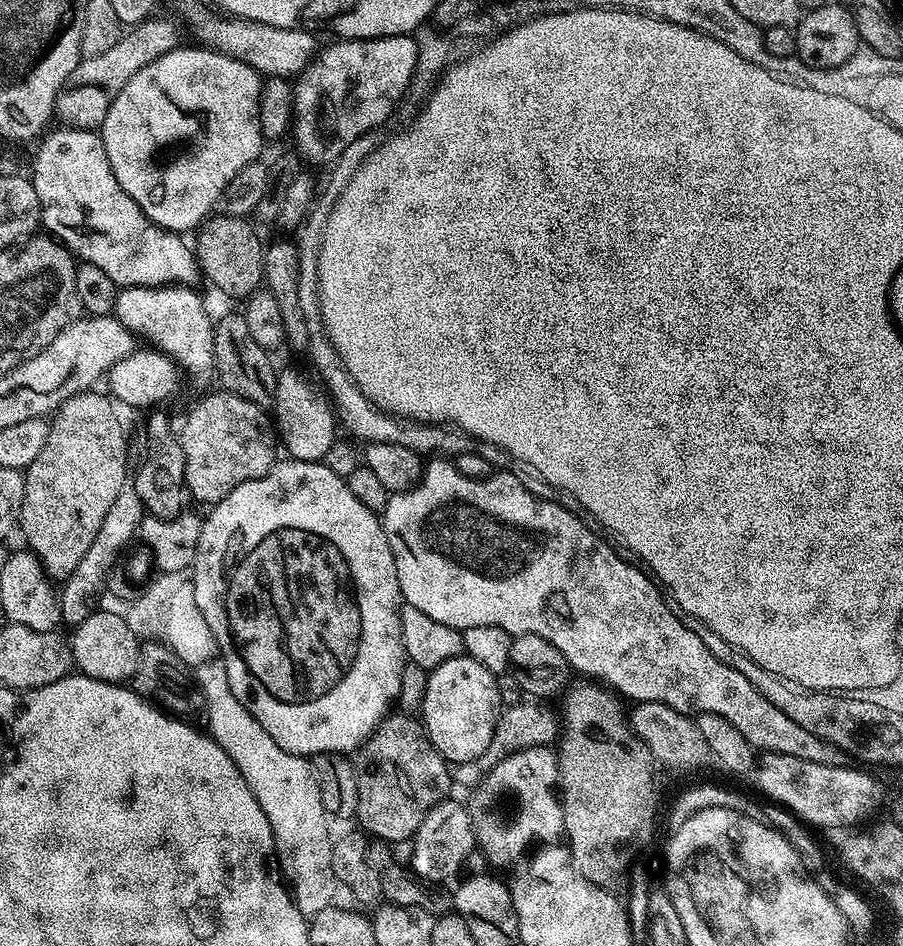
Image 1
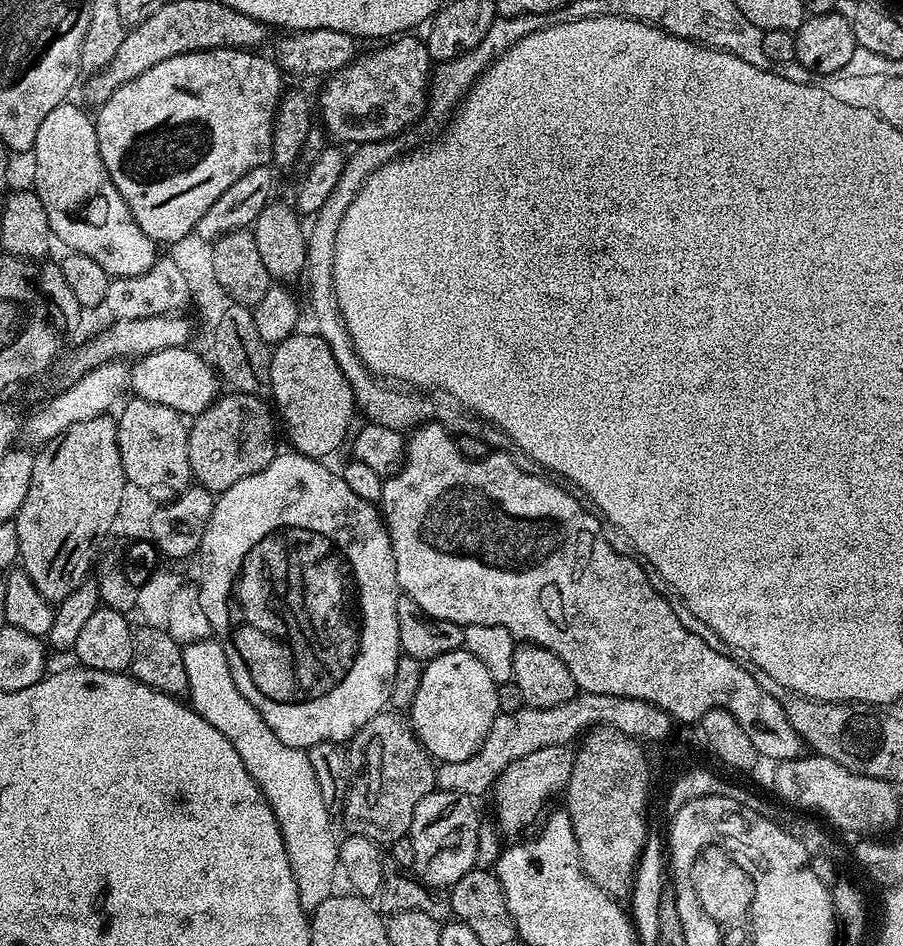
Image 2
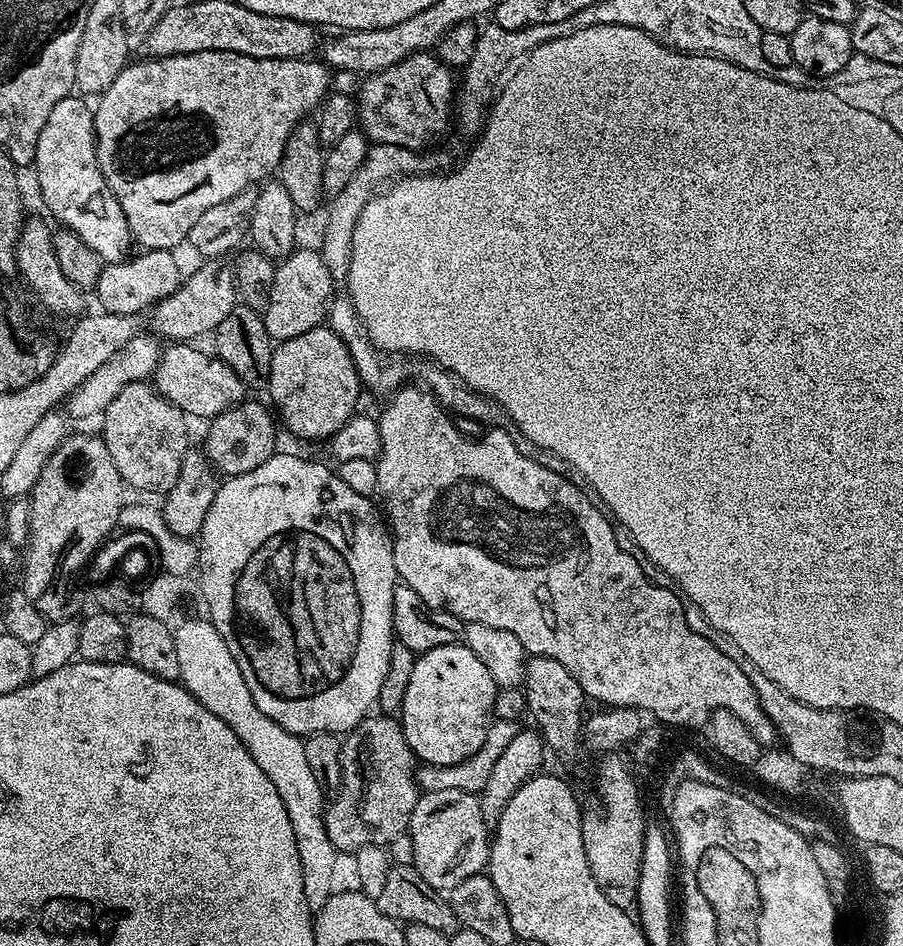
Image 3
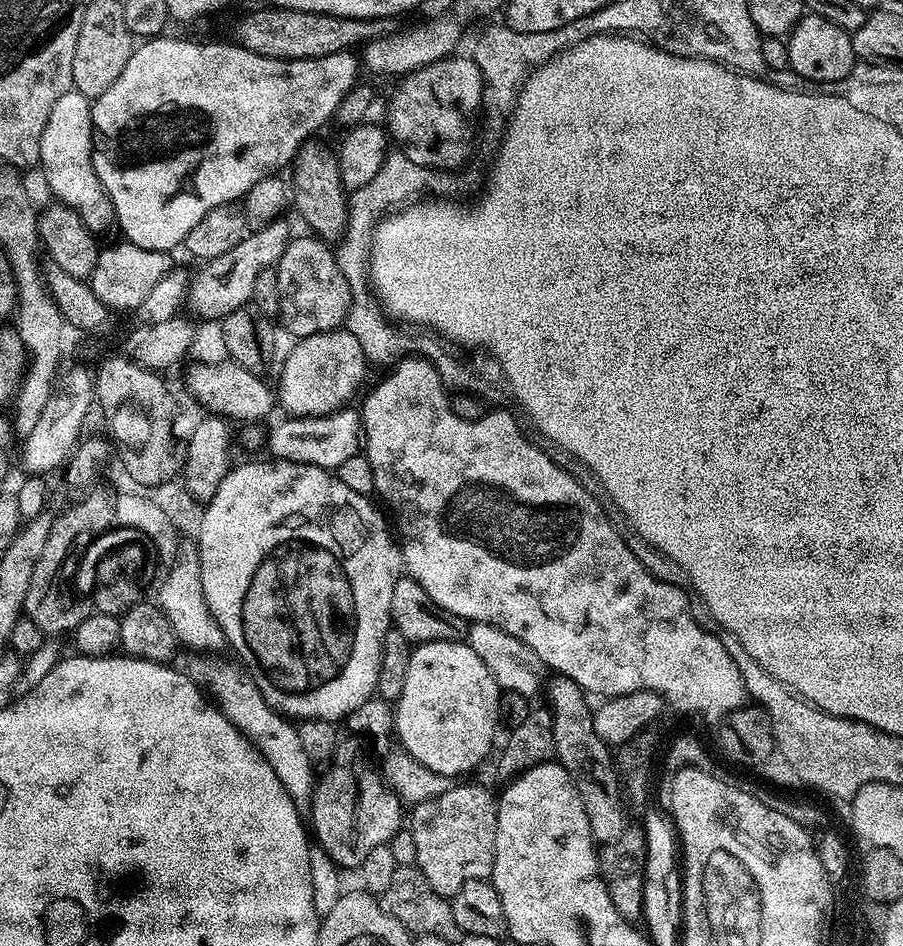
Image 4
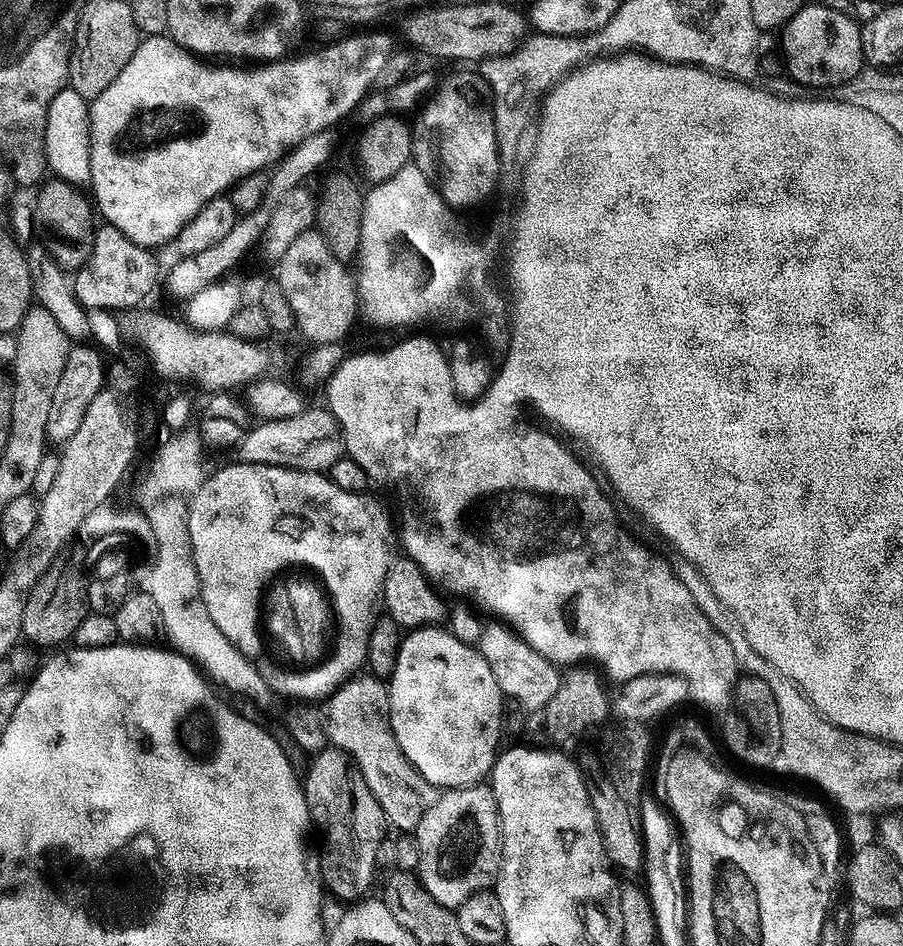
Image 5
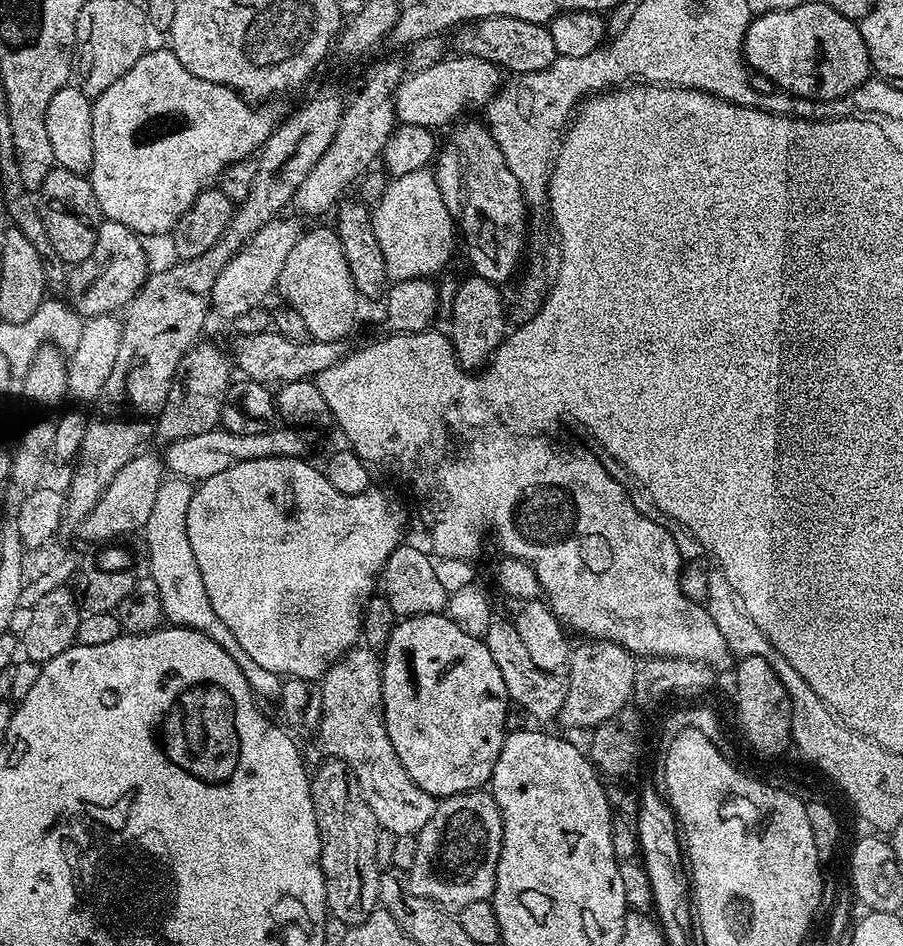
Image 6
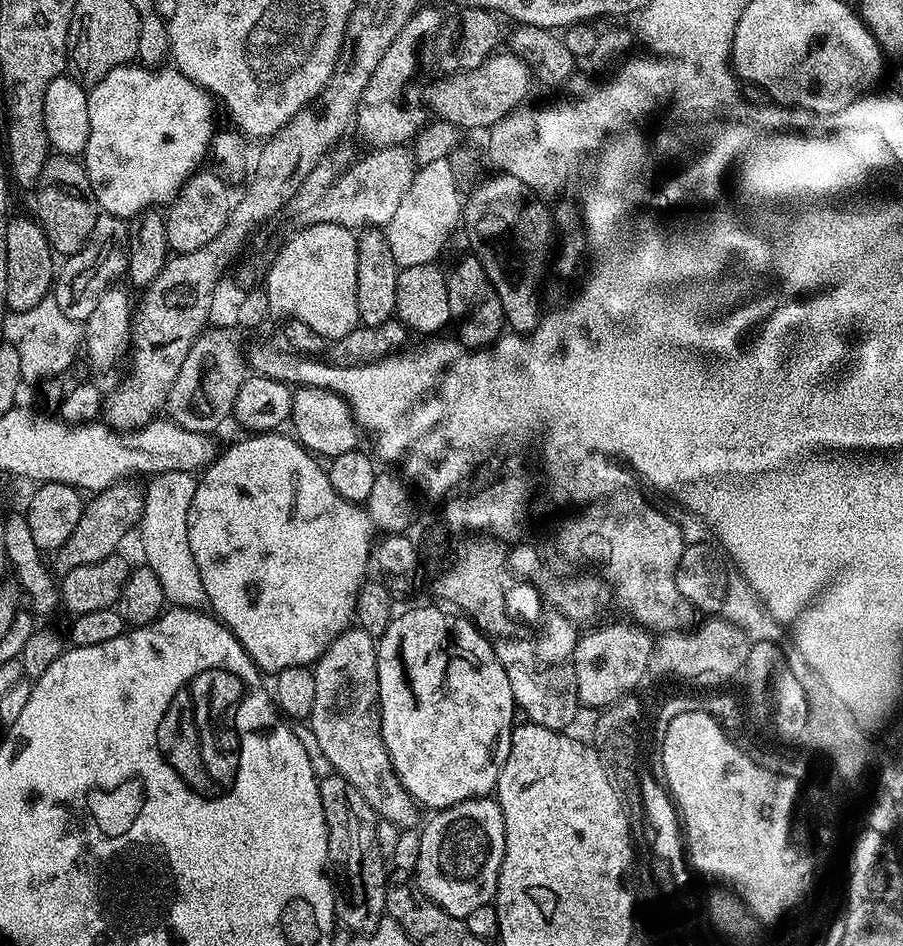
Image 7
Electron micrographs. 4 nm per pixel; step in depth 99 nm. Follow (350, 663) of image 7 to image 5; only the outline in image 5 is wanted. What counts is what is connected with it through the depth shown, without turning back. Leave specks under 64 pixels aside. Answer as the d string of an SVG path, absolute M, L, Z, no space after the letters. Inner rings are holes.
M371 674L357 675L351 682L327 697L326 704L328 704L326 723L331 747L340 748L347 756L355 760L356 765L360 767L362 778L366 778L366 786L370 786L374 798L378 798L378 802L382 806L385 821L391 827L393 824L394 827L400 828L396 830L401 833L411 833L418 826L422 814L426 814L426 810L430 810L430 806L434 806L441 789L426 782L426 778L422 778L422 774L418 774L418 770L406 758L406 754L402 754L402 750L398 746L398 738L394 738L394 730L388 720L390 718L390 698L388 697L387 683L376 679Z

